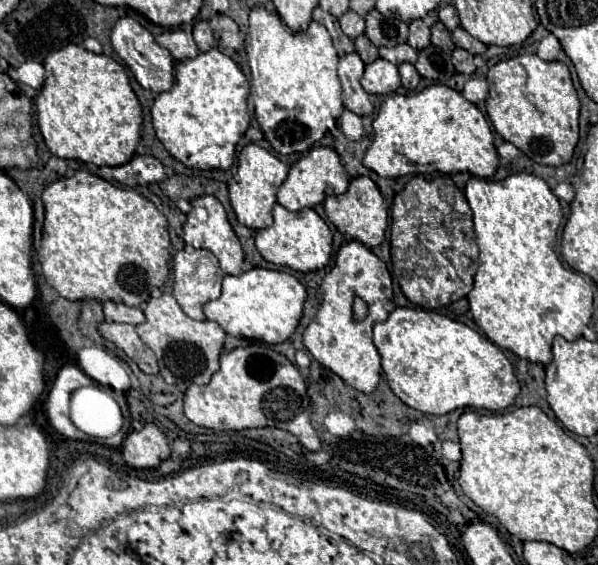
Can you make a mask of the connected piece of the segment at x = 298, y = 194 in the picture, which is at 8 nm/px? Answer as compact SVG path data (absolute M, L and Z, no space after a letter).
M312 147L302 159L298 159L282 187L278 189L278 203L288 211L302 211L306 207L314 207L322 203L328 195L342 195L348 189L350 175L346 173L340 157L330 147Z

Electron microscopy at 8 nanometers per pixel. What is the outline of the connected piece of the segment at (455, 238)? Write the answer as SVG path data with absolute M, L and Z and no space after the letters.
M416 175L392 203L392 273L414 305L436 311L466 297L476 273L476 233L464 193L444 175Z

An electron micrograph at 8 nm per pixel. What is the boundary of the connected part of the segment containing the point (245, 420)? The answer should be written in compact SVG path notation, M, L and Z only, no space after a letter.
M266 345L236 347L220 355L220 369L208 385L190 385L184 395L184 415L200 427L216 431L242 431L250 427L278 427L300 437L308 451L320 449L320 439L310 425L310 399L300 371Z

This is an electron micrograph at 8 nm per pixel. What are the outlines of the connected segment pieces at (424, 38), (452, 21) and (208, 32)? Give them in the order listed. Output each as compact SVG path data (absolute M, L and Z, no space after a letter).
M416 19L410 23L410 37L408 37L408 45L414 49L424 49L430 45L430 29L424 25L422 19Z
M452 5L442 7L442 9L438 11L438 19L440 19L440 21L446 25L446 29L448 29L448 31L454 31L454 29L460 25L458 13L456 13L456 9L454 9Z
M196 21L194 41L196 41L200 51L208 51L208 49L216 47L216 37L214 37L214 33L212 33L212 29L210 29L210 25L206 21Z

